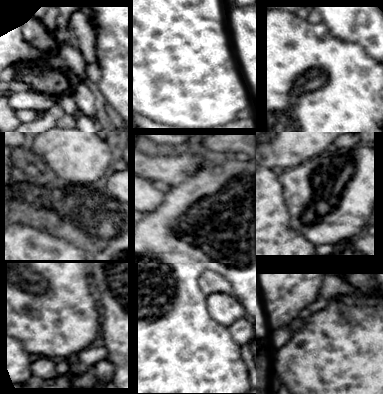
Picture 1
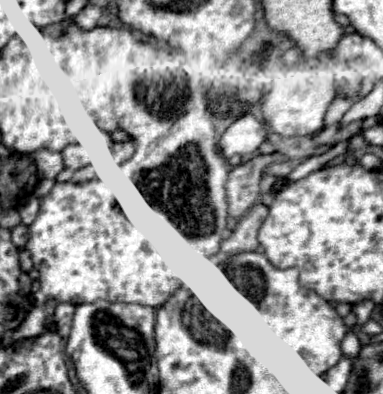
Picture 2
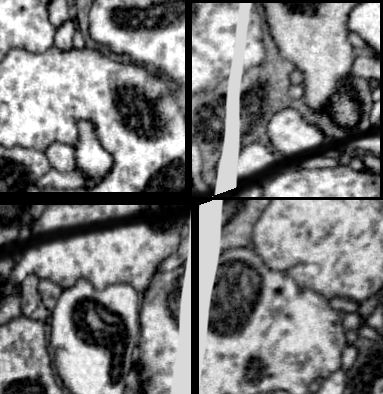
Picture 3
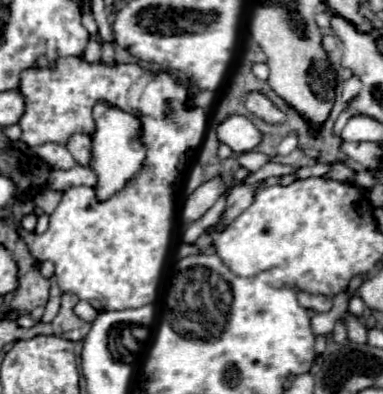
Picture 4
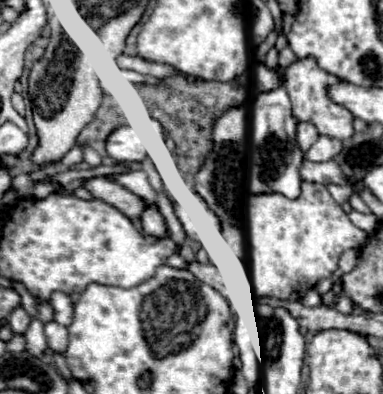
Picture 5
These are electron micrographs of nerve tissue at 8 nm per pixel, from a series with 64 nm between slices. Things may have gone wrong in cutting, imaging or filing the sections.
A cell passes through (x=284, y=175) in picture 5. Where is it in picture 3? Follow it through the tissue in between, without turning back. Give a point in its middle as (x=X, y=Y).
(x=91, y=158)

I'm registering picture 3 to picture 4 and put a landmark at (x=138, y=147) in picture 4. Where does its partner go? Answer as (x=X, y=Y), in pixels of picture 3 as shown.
(x=112, y=156)

